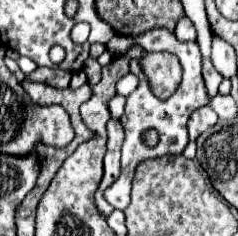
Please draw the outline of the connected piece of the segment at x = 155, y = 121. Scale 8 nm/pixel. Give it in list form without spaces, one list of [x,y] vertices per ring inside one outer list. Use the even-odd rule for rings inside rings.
[[[155,28],[155,30],[147,30],[139,36],[113,36],[107,44],[107,50],[113,58],[121,58],[129,52],[129,48],[133,46],[141,46],[143,50],[147,52],[171,52],[179,58],[181,66],[183,66],[183,80],[179,84],[179,88],[175,90],[175,94],[167,100],[159,100],[153,96],[153,92],[149,90],[149,84],[143,76],[143,70],[139,68],[139,62],[137,60],[131,60],[129,66],[131,66],[131,72],[139,78],[139,86],[135,88],[135,92],[127,98],[127,106],[125,106],[125,114],[121,116],[121,124],[123,124],[123,130],[125,130],[125,142],[123,142],[123,156],[121,156],[121,176],[119,180],[105,192],[105,198],[107,202],[113,206],[113,208],[119,208],[119,210],[125,210],[129,206],[129,192],[131,192],[131,178],[135,176],[135,170],[137,166],[143,162],[143,160],[149,160],[149,158],[159,158],[159,156],[167,156],[167,154],[181,154],[183,148],[187,146],[189,142],[189,136],[187,136],[187,120],[191,116],[193,110],[197,110],[199,106],[207,104],[209,98],[207,98],[207,90],[205,90],[205,82],[203,82],[203,76],[201,76],[201,54],[199,54],[199,46],[197,42],[179,42],[175,38],[175,34],[167,28]],[[147,130],[157,130],[159,134],[159,142],[157,146],[149,148],[143,144],[143,134]]]

